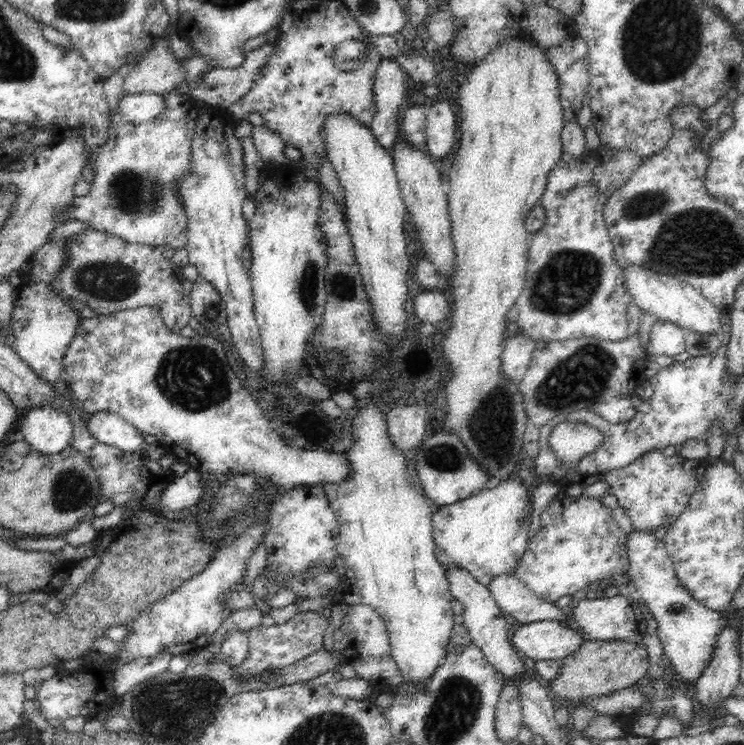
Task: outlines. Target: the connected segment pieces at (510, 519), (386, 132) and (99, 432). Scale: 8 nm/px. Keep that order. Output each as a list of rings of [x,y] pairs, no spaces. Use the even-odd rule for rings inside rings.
[[[510,476],[501,480],[494,488],[482,491],[477,495],[472,495],[470,498],[462,499],[456,504],[436,507],[433,514],[433,539],[434,553],[436,558],[446,572],[450,567],[462,567],[474,575],[482,585],[489,588],[490,582],[499,574],[508,573],[515,574],[515,568],[518,559],[525,553],[528,546],[528,526],[532,517],[528,514],[528,502],[532,498],[532,493],[528,491],[528,487],[524,482],[516,476]]]
[[[382,58],[374,76],[376,114],[370,124],[375,140],[386,149],[393,148],[401,129],[400,106],[404,100],[404,74],[391,58]]]
[[[97,412],[87,420],[88,431],[94,440],[126,453],[142,453],[148,446],[144,435],[134,426],[112,412]]]

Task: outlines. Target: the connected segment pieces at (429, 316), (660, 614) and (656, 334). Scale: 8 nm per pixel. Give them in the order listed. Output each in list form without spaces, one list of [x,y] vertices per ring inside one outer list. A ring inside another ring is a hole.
[[[440,289],[420,292],[414,301],[415,313],[413,319],[417,322],[435,324],[444,320],[450,312],[450,302]]]
[[[632,530],[630,534],[626,534],[626,556],[630,561],[626,573],[634,582],[639,600],[646,604],[658,623],[658,637],[675,670],[675,678],[692,691],[713,658],[715,643],[726,620],[721,618],[720,613],[709,610],[694,600],[681,585],[664,541],[656,539],[654,532]]]
[[[656,321],[650,332],[651,352],[654,356],[664,355],[674,357],[685,351],[685,340],[688,329],[674,323]]]

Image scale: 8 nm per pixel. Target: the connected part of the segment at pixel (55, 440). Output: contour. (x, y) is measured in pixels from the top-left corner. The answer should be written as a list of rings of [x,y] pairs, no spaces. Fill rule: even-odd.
[[[40,406],[24,414],[20,430],[29,447],[42,454],[62,452],[73,435],[72,419],[61,408]]]

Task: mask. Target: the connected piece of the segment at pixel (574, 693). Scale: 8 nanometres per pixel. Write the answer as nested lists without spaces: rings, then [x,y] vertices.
[[[585,641],[574,654],[562,659],[559,676],[550,681],[550,696],[558,704],[576,706],[582,699],[603,697],[636,685],[649,671],[649,654],[644,644],[633,642]]]

